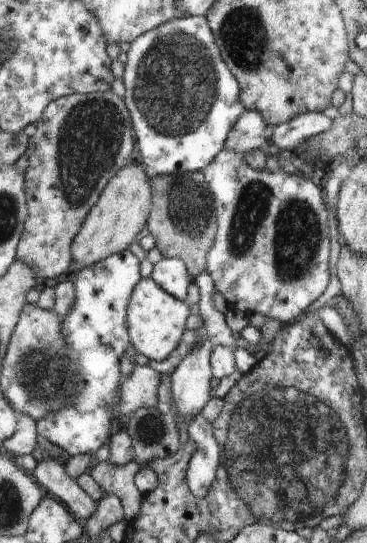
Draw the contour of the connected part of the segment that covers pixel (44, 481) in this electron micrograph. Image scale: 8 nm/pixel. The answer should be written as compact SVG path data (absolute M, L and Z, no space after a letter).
M48 457L34 468L33 476L45 492L54 494L74 516L88 520L97 509L97 502L80 488L75 479L67 479L64 464Z

